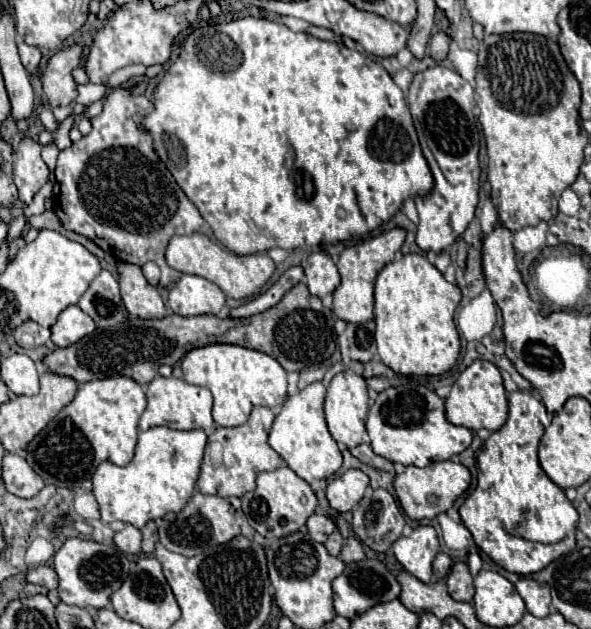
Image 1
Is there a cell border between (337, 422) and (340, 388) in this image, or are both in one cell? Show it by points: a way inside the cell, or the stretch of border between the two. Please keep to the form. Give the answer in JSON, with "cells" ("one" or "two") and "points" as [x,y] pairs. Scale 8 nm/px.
{"cells":"one","points":[[336,419]]}

